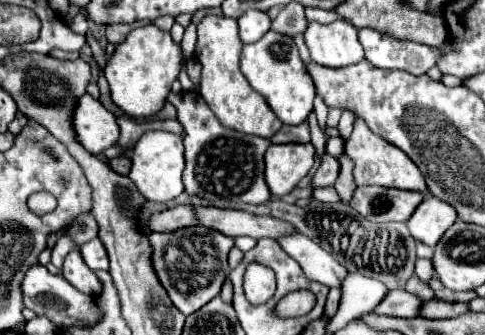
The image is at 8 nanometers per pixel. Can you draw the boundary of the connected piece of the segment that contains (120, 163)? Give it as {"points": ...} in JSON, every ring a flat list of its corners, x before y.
{"points":[[115,157,115,159,109,161,109,165,111,165,111,169,113,169,115,173,127,175,129,169,131,169,131,159,129,159,129,157]]}

